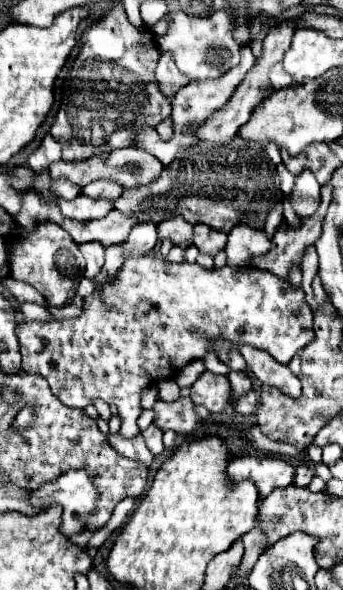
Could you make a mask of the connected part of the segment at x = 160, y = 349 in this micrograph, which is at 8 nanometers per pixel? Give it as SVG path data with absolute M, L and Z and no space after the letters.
M150 254L150 256L128 256L124 268L112 280L108 280L102 286L98 286L92 292L92 296L88 296L84 300L84 312L80 314L80 318L76 318L76 320L62 320L62 322L24 322L24 324L18 324L16 334L18 334L18 340L20 340L20 352L22 352L22 372L26 372L26 374L38 374L38 376L46 378L46 382L50 384L52 394L62 404L66 404L70 408L80 408L82 410L82 408L90 406L92 400L104 400L106 404L114 404L118 408L120 418L122 418L120 436L124 436L124 438L134 438L134 436L140 434L140 428L136 426L136 420L138 420L138 416L142 412L142 408L138 406L140 404L142 390L146 386L150 386L152 380L168 378L168 366L172 366L172 368L184 368L190 360L202 358L206 354L208 340L214 340L214 338L220 336L224 340L230 340L234 346L236 346L236 342L244 342L244 344L250 344L250 346L254 346L258 350L266 350L280 364L288 364L298 350L302 350L304 346L308 346L314 340L312 310L310 310L308 302L304 300L304 290L302 288L294 288L288 280L278 278L278 276L270 274L268 270L256 270L256 268L244 268L244 270L238 270L236 272L230 266L224 266L220 270L204 270L198 264L188 264L188 262L172 264L172 262L166 262L162 256L154 256L154 254Z

